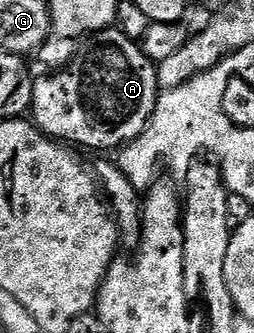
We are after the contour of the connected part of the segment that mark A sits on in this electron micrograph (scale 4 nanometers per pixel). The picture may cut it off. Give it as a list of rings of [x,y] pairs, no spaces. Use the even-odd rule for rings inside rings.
[[[119,29],[98,31],[78,50],[67,69],[57,69],[45,74],[49,75],[38,74],[33,80],[32,122],[46,135],[78,148],[94,147],[101,151],[97,153],[109,153],[105,151],[112,147],[124,147],[132,139],[137,139],[139,133],[143,133],[157,107],[157,68],[145,56],[142,44],[138,40],[128,39]]]

